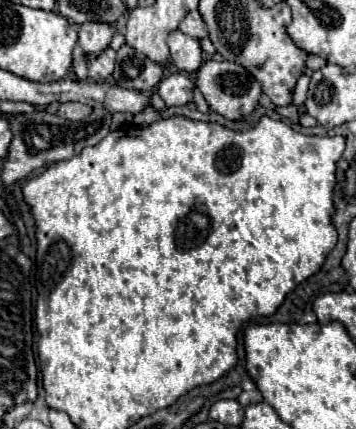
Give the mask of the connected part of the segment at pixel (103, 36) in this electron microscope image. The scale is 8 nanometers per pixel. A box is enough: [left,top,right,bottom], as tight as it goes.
[79,23,115,59]

